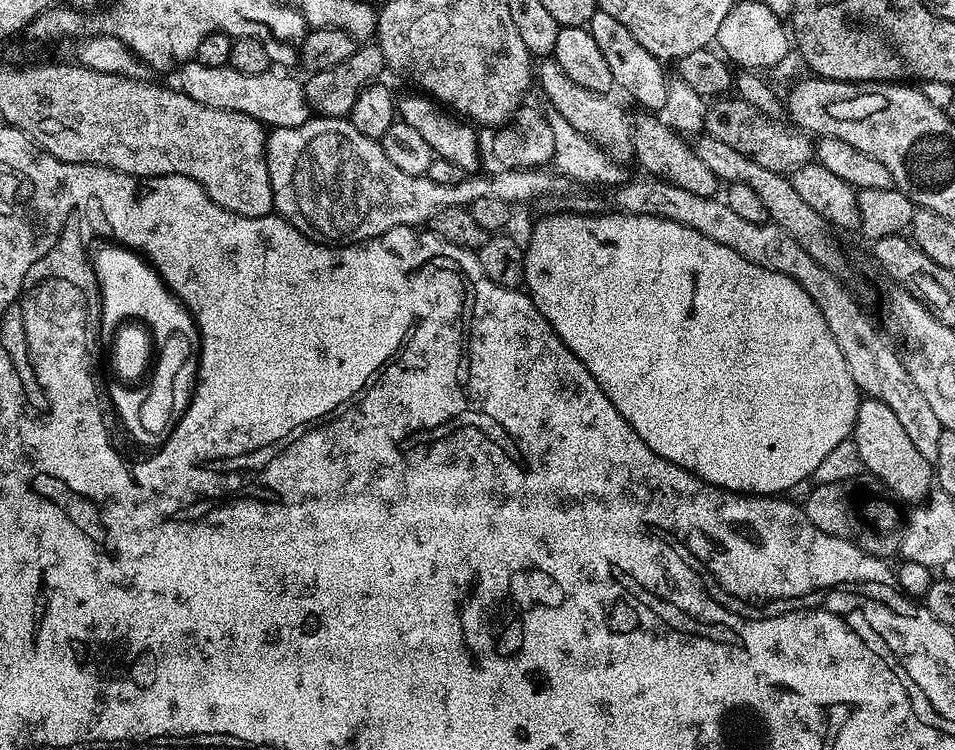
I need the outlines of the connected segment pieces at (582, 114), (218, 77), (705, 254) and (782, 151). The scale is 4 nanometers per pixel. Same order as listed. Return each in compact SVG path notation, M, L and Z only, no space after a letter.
M554 58L541 59L535 65L534 80L536 84L540 83L541 90L552 103L551 109L566 118L566 121L574 126L574 130L578 130L578 133L584 135L590 143L596 144L610 161L625 166L633 163L633 125L629 123L630 116L624 113L623 106L618 101L611 100L613 98L611 95L578 86L566 74L566 70L562 70L562 66L558 66L558 62Z
M193 58L181 63L172 74L173 76L166 80L167 87L186 94L186 98L194 98L194 102L202 102L202 106L214 106L218 110L246 114L269 129L302 126L310 119L303 83L284 72L269 70L262 74L242 74L228 64L202 66Z
M615 210L604 212L601 216L583 216L580 212L560 212L557 216L548 216L533 226L532 237L526 240L524 284L528 295L532 297L534 306L546 318L548 327L556 331L560 341L580 359L582 366L586 366L586 370L590 370L590 374L598 382L598 386L606 394L606 398L610 398L610 402L616 407L618 414L622 414L622 418L626 418L626 422L636 431L638 438L642 438L642 442L646 442L646 446L650 446L650 450L654 450L654 454L666 458L679 468L685 468L688 472L694 473L699 480L725 488L727 492L754 496L786 494L790 490L790 486L795 486L798 482L811 478L814 470L818 470L818 462L822 462L822 458L826 458L826 454L830 454L830 450L834 450L834 446L838 446L838 442L847 440L853 435L862 393L856 387L854 378L846 366L846 358L842 358L842 350L838 350L838 342L834 342L834 334L830 334L830 326L826 326L826 318L822 318L822 310L818 310L818 306L814 306L814 298L810 298L810 294L806 294L806 290L802 290L802 286L798 286L798 282L794 282L794 278L790 278L786 274L778 274L774 270L766 270L762 266L754 266L754 262L742 258L742 254L734 254L734 250L730 250L730 246L722 246L722 242L714 242L714 238L706 238L706 234L698 234L698 230L690 230L690 226L682 226L678 222L670 222L657 216L626 214Z
M716 98L708 104L704 132L718 138L718 142L726 142L726 146L738 150L738 154L746 154L758 162L758 166L766 166L766 170L791 174L795 168L801 168L813 159L814 144L801 129L779 122L739 98Z

